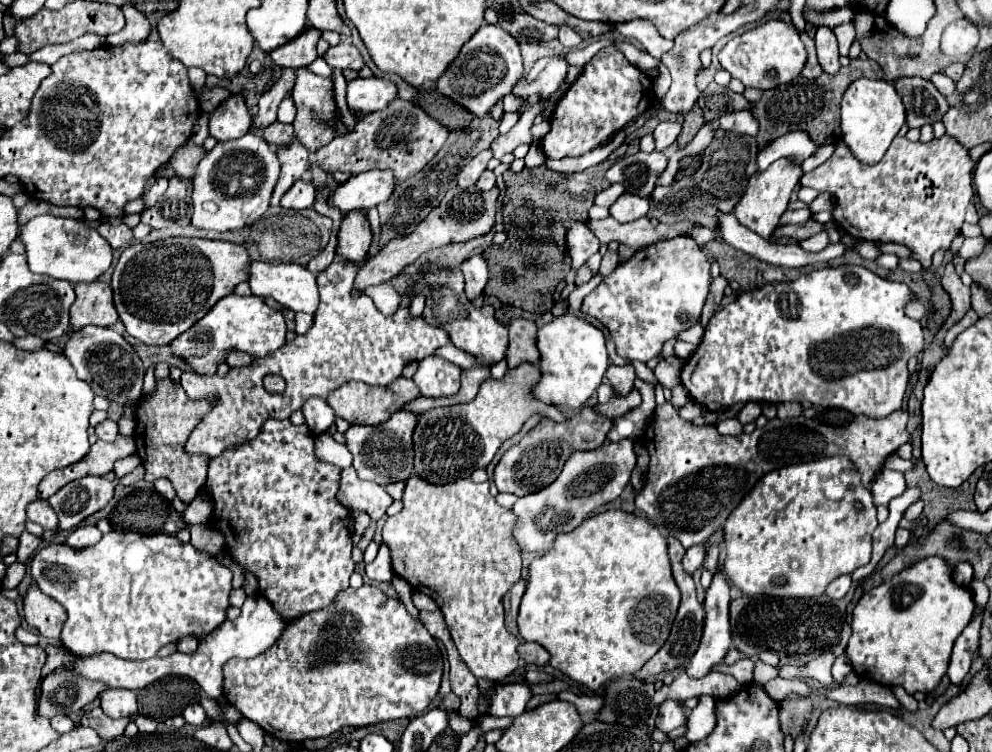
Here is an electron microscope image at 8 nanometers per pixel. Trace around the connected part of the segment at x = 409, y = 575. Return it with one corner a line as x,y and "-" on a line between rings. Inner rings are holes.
411,477
411,479
407,481
405,491
403,491
403,511
397,513
397,515
393,515
393,517
389,517
389,519
385,521
385,525
383,525
383,543
389,545
389,549
391,549
393,571
395,571
399,577
407,579
413,589
417,589
417,591
429,595
429,597
439,605
439,609
441,609
443,615
445,615
445,621
447,621
447,627
449,627
449,631
451,631
451,637
453,637
453,641
455,641
455,647
459,649
461,659
467,663
469,671
471,671
477,679
491,679
491,681
495,681
495,679
505,679
505,677
509,677
509,675
519,667
519,653
517,653
519,639
511,639
513,635
511,635
511,633
505,629
505,625
503,625
503,597
505,597
505,593
521,579
521,553
519,553
519,549
517,549
517,545
513,543
513,537
511,537
513,525
515,525
515,515
513,515
509,509
497,505
495,497
489,493
489,481
485,481
485,483
473,483
471,479
459,479
459,481
447,483
447,485
431,485
431,483
423,481
421,477

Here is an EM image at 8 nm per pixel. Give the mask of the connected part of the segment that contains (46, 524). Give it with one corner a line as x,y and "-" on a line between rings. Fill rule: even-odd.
37,499
37,501
33,501
31,505
27,505
27,517
29,517
33,523
39,523
45,531
57,527
55,511
53,511
51,505
47,505
47,501
43,501
43,499

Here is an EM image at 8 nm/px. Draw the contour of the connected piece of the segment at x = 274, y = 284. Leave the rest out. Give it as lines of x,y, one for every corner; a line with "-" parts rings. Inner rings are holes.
251,261
247,275
249,275
247,283
249,283
253,295
257,295
257,297
273,297
285,309
295,311
295,313
313,315
319,307
319,293
317,293
315,275
303,265
295,265
295,263
275,263
275,265
271,265
271,263
263,263
263,261

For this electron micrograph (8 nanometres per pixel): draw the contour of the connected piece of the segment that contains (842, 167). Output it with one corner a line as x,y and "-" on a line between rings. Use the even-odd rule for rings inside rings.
943,135
929,143
921,141
911,143
907,137
895,137
885,157
875,165
861,163
851,153
851,149
847,149
847,145
839,141
835,145
833,155
825,163
821,163
819,167
801,177
801,185
813,187
817,191
829,191
837,197
833,219
853,239
901,243
913,251
913,257
919,259
925,269
929,269
933,253
937,249
949,249
951,241
961,231
961,225
965,221
965,209
973,197
971,175
973,175
973,161
969,159
967,149
963,149
963,145
955,141
955,137

